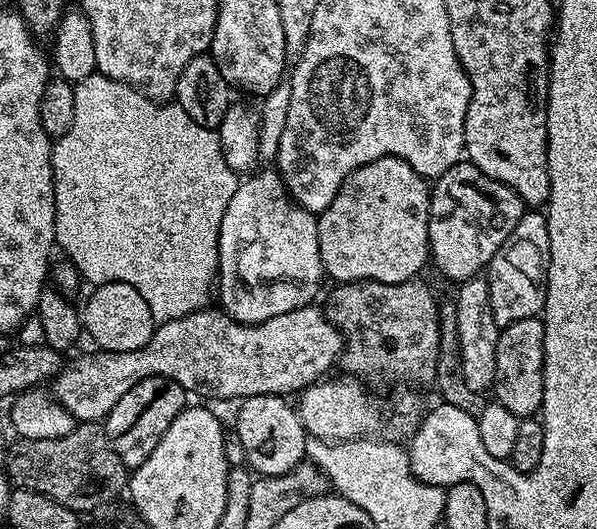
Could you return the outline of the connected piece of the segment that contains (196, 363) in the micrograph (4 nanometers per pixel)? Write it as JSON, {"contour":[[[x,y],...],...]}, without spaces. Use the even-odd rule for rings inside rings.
{"contour":[[[319,304],[303,305],[286,315],[274,315],[274,319],[266,319],[257,325],[243,325],[233,317],[216,307],[205,307],[186,315],[182,319],[161,321],[157,324],[154,335],[146,347],[138,351],[122,351],[121,353],[105,353],[92,351],[89,357],[80,357],[76,362],[65,364],[54,382],[54,399],[77,422],[103,422],[108,413],[142,379],[165,377],[178,383],[185,394],[197,393],[200,397],[213,397],[216,401],[232,401],[253,397],[254,395],[293,395],[299,394],[310,385],[325,376],[324,373],[331,365],[335,366],[340,360],[344,348],[344,339],[339,329],[328,319],[327,312],[319,309]]]}

